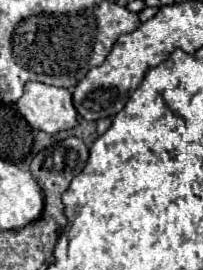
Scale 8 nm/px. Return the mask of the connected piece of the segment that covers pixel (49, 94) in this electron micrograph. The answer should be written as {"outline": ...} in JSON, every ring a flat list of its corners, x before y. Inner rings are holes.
{"outline":[[26,83,24,95,16,101,16,109,32,129,58,133,78,125,78,113,72,105,72,93,62,87,44,83]]}

